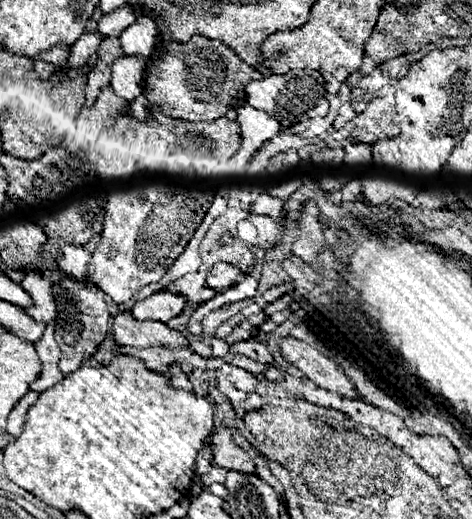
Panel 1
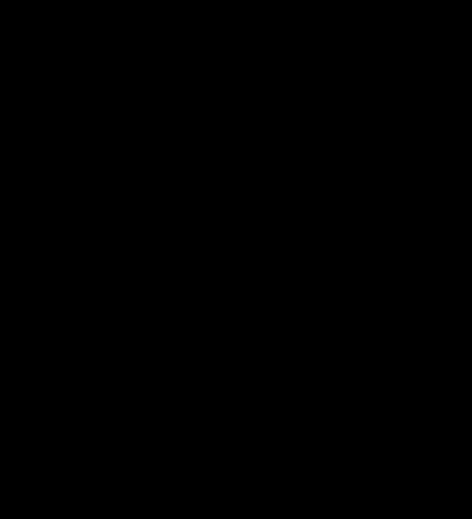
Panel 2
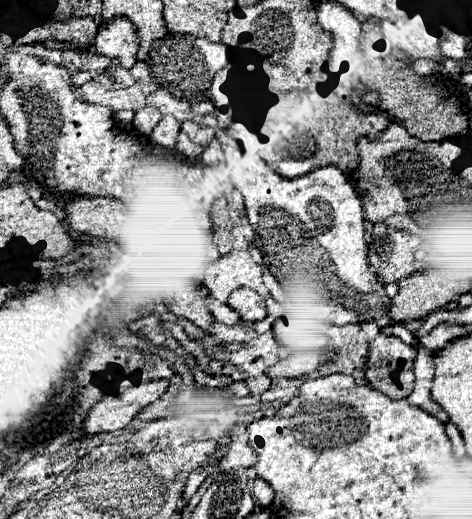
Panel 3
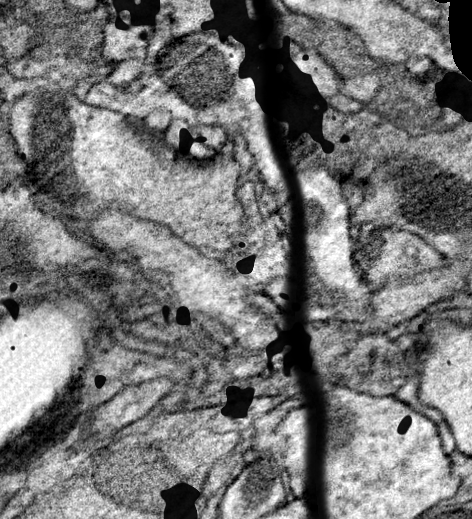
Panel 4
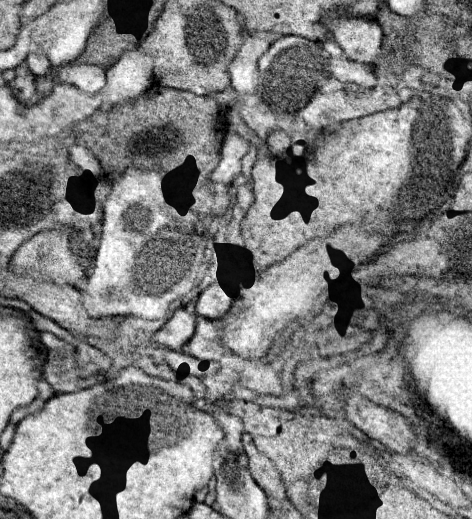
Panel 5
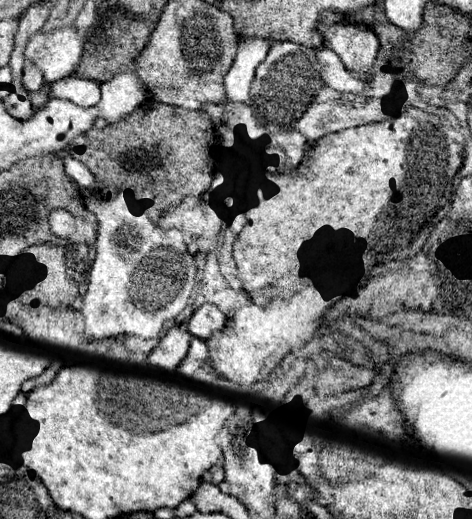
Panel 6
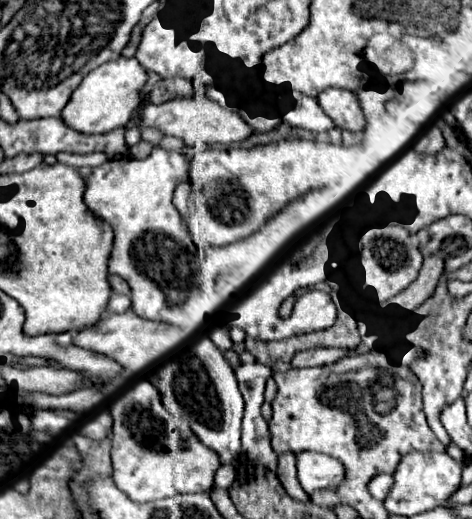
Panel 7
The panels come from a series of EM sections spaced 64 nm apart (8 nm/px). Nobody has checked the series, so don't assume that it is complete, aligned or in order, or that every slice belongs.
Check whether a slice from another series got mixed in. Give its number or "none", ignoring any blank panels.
7

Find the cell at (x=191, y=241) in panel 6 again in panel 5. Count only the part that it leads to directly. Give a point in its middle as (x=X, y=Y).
(x=208, y=199)

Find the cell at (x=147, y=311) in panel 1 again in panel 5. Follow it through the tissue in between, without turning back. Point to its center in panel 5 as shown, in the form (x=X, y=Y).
(x=179, y=331)

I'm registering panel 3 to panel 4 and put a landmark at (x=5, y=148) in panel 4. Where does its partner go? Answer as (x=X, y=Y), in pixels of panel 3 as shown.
(x=0, y=143)

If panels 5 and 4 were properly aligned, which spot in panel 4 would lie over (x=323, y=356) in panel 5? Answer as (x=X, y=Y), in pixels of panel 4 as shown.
(x=160, y=354)

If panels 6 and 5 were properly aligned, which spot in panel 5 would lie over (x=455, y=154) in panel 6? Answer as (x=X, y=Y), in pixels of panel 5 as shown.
(x=457, y=148)

